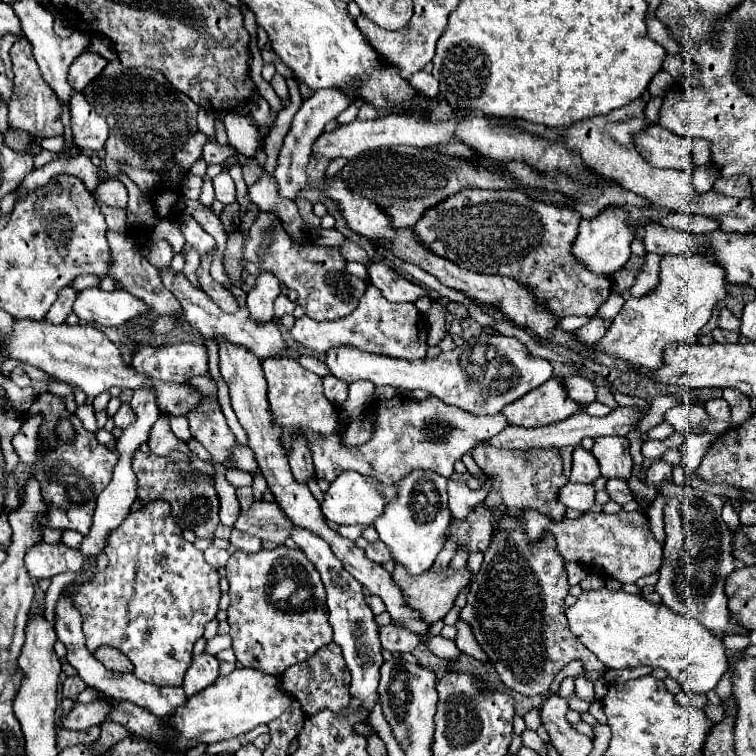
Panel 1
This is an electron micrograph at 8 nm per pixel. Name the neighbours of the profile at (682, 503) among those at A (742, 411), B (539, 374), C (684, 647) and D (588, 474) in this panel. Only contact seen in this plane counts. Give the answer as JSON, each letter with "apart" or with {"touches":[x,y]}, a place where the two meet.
{"A":"apart","B":"apart","C":{"touches":[692,618]},"D":"apart"}

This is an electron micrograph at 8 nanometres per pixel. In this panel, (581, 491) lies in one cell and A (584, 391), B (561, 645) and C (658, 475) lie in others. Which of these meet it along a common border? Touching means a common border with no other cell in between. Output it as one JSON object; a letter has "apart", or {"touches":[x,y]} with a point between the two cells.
{"A":"apart","B":{"touches":[558,496]},"C":"apart"}

